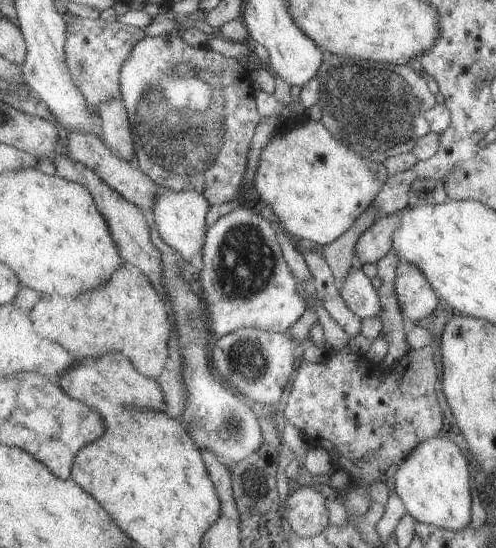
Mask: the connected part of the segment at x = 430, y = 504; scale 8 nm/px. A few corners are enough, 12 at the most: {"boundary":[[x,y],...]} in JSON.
{"boundary":[[440,433],[392,473],[406,513],[432,528],[470,521],[462,451]]}

